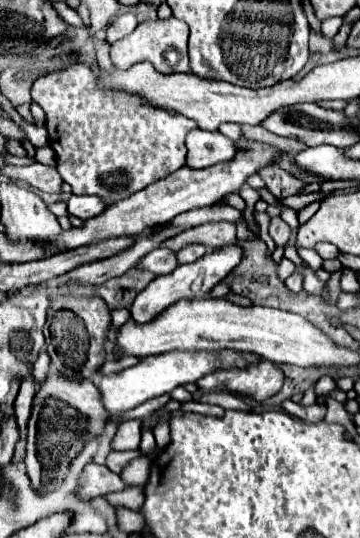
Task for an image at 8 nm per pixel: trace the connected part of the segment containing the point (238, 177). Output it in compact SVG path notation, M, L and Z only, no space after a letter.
M250 141L246 149L238 149L234 159L228 163L216 163L206 169L190 169L182 167L180 171L174 171L172 175L160 179L158 183L150 183L144 187L144 191L138 191L136 195L130 195L128 199L116 203L116 207L108 207L102 215L92 217L82 223L82 227L70 227L66 231L60 231L60 241L66 249L76 249L88 243L96 243L100 239L112 239L112 237L136 237L152 227L160 227L168 221L172 221L176 215L198 209L204 205L218 203L226 193L238 191L248 177L256 175L262 167L278 165L278 157L286 155L286 151L262 143L262 141Z

